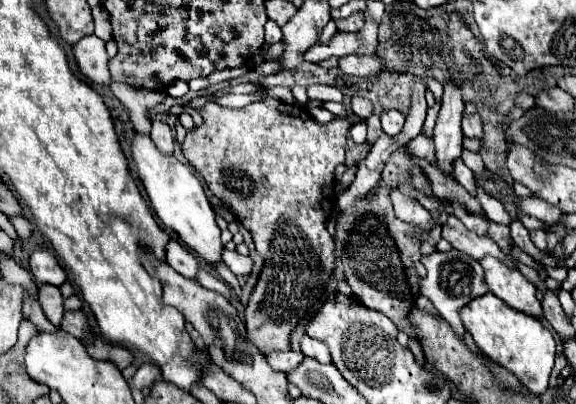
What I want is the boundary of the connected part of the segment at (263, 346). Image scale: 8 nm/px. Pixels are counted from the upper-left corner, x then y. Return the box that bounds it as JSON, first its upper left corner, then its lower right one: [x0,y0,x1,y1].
[183,98,351,354]

